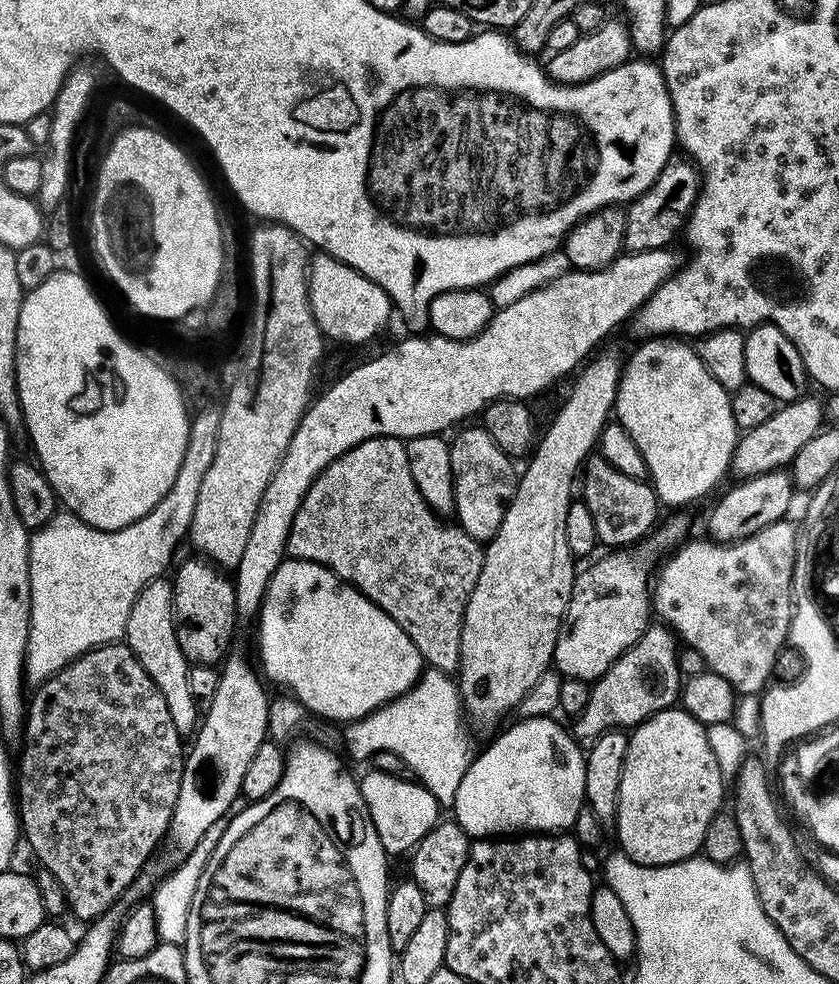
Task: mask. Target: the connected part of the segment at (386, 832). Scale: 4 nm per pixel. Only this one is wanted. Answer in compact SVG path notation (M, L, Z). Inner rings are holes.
M372 772L365 780L359 781L360 793L378 830L378 838L384 851L389 854L411 853L442 816L442 805L436 801L434 794L430 794L430 790L426 790L423 784L408 780L391 776L388 772Z

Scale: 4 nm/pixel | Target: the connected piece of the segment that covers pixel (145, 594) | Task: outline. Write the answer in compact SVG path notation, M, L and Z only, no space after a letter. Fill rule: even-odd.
M159 576L142 586L138 598L134 598L123 639L138 662L142 662L142 670L150 674L154 686L162 690L162 698L166 698L166 710L170 710L170 718L174 718L174 726L180 731L181 737L191 737L198 727L196 696L192 693L192 676L188 673L190 661L182 654L182 646L178 646L176 620L172 616L171 579Z

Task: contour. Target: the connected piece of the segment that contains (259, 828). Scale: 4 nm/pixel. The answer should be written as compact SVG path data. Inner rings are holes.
M286 796L276 808L272 806L270 812L266 812L252 828L248 828L248 830L238 838L238 844L236 844L234 850L228 854L228 858L226 858L226 862L224 862L224 866L222 866L222 870L220 870L220 874L216 874L216 880L210 882L210 884L220 884L222 888L224 888L224 886L230 886L230 888L226 890L226 900L228 900L228 902L238 900L240 906L252 906L252 904L254 904L254 906L258 906L258 908L262 908L262 910L276 910L276 906L286 908L286 910L290 908L290 910L296 910L296 914L304 912L304 916L312 918L312 924L334 924L336 928L340 928L340 930L344 930L344 932L356 934L356 932L360 932L360 930L368 930L366 904L364 904L364 898L362 898L362 892L360 892L360 886L358 886L358 880L356 880L356 874L354 874L352 862L350 862L350 852L352 852L352 848L356 848L356 846L358 846L358 844L350 844L346 838L342 838L332 822L320 820L320 816L318 816L316 812L312 812L312 808L308 808L304 802ZM224 872L228 872L228 878L226 878L226 880L222 878Z

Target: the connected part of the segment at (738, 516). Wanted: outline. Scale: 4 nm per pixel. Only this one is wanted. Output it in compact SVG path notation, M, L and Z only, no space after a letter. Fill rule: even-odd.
M784 470L745 479L737 488L726 493L709 514L707 535L717 542L735 542L753 536L755 532L761 532L772 524L781 523L792 504L792 492L793 479Z

